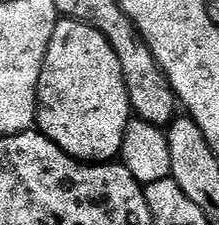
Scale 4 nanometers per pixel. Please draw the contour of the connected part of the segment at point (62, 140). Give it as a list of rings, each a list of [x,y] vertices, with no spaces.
[[[59,20],[40,71],[37,128],[77,161],[110,163],[122,152],[124,131],[131,120],[120,59],[108,39],[79,21]]]

